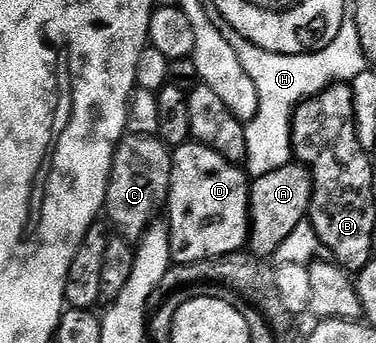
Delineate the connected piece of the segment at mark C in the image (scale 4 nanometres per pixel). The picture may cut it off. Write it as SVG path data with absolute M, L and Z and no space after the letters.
M125 133L112 157L112 171L105 194L106 218L117 226L119 233L129 240L139 240L150 223L161 213L168 200L172 175L172 150L159 137L148 134Z

